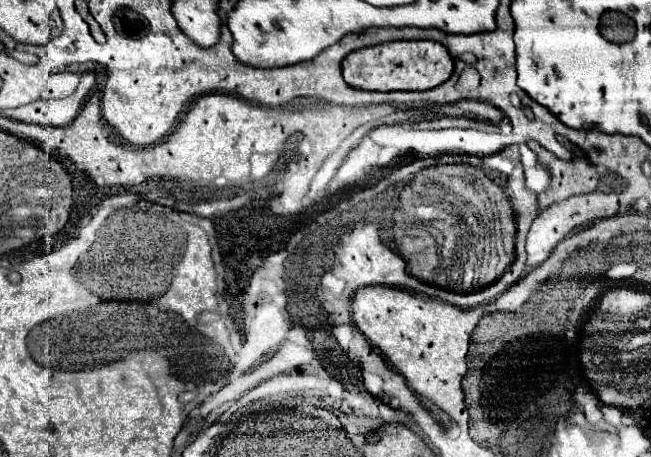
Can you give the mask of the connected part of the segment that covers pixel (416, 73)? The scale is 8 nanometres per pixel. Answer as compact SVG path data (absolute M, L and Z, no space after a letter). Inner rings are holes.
M385 42L351 52L343 60L343 78L349 86L361 90L429 90L443 84L453 72L453 58L439 42Z

